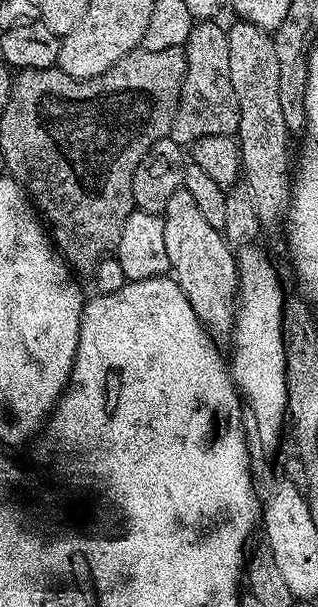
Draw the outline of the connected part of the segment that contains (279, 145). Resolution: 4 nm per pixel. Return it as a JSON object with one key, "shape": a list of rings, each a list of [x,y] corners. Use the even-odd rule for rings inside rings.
{"shape":[[[241,20],[227,29],[230,46],[230,80],[239,104],[239,130],[241,169],[252,204],[263,227],[274,226],[285,219],[291,204],[292,166],[288,164],[290,133],[282,115],[278,99],[278,56],[275,39],[269,34]]]}

